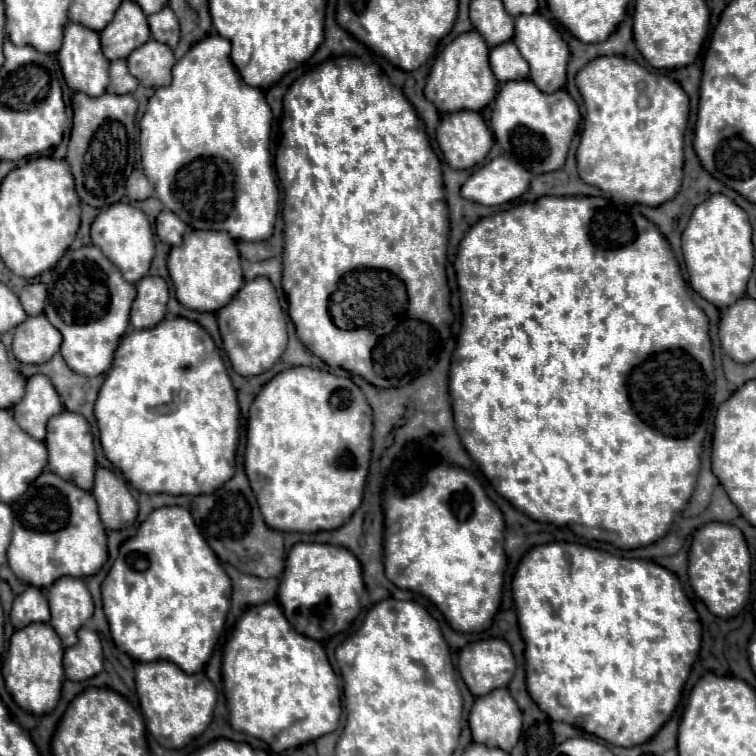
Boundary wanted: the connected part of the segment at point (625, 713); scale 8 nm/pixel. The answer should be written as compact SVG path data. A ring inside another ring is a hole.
M547 543L533 547L519 563L517 573L513 577L513 599L515 609L519 615L519 627L525 641L525 659L527 659L527 691L531 699L539 705L543 713L547 713L553 721L563 721L569 725L575 725L591 735L601 737L603 741L611 745L621 747L633 747L637 743L645 743L645 739L651 739L661 725L673 715L677 709L677 703L681 699L681 689L691 673L691 665L697 659L697 653L701 649L701 623L699 615L693 609L691 601L683 593L683 587L675 573L669 569L641 561L641 559L621 559L607 551L591 549L577 543Z

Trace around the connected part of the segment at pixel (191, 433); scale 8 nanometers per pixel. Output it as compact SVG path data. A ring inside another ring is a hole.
M167 317L151 329L127 333L115 351L113 367L99 389L95 417L105 457L143 493L211 495L235 473L239 403L223 357L211 335L195 321Z

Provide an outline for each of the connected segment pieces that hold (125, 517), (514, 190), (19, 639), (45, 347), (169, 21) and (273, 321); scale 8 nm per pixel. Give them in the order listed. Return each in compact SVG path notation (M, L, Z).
M97 469L95 487L91 493L97 499L99 515L107 529L125 529L135 523L137 503L129 493L125 481L111 469Z
M497 157L473 173L461 187L461 195L481 205L503 205L521 197L531 183L531 173L509 157Z
M31 623L29 627L23 627L13 633L9 641L7 659L3 663L3 677L7 691L13 695L15 703L33 713L33 715L47 715L55 709L61 693L63 683L63 645L61 639L57 639L57 633L49 623Z
M45 315L29 317L13 333L13 353L21 363L47 363L61 347L61 333Z
M163 7L157 15L149 15L149 27L151 27L153 39L169 45L171 49L177 47L177 43L179 43L179 23L177 23L177 17L173 15L171 7Z
M257 277L253 281L247 281L233 297L233 301L225 305L221 311L217 311L217 319L231 365L243 377L261 375L269 371L279 361L279 357L287 347L285 317L275 287L267 277Z

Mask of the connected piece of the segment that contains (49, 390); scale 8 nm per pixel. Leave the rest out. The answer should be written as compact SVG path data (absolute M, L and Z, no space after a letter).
M33 375L27 379L25 399L13 407L13 415L17 425L33 435L33 439L43 441L45 439L45 427L49 417L63 411L63 403L51 385L51 381L45 375Z

